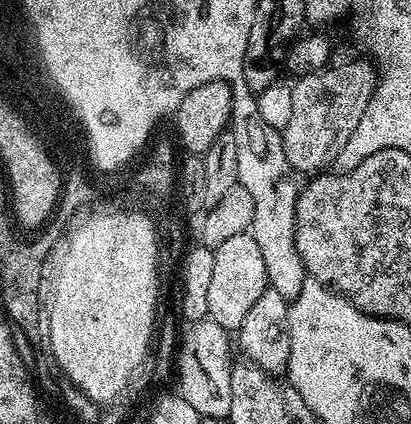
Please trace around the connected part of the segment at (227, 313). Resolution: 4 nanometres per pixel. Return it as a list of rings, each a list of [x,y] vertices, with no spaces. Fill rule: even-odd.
[[[248,231],[240,235],[232,235],[232,239],[226,240],[215,247],[212,259],[212,279],[208,286],[208,311],[207,318],[227,331],[237,331],[244,323],[248,311],[264,295],[264,291],[270,284],[268,271],[264,267],[264,253],[256,244],[256,239]]]

